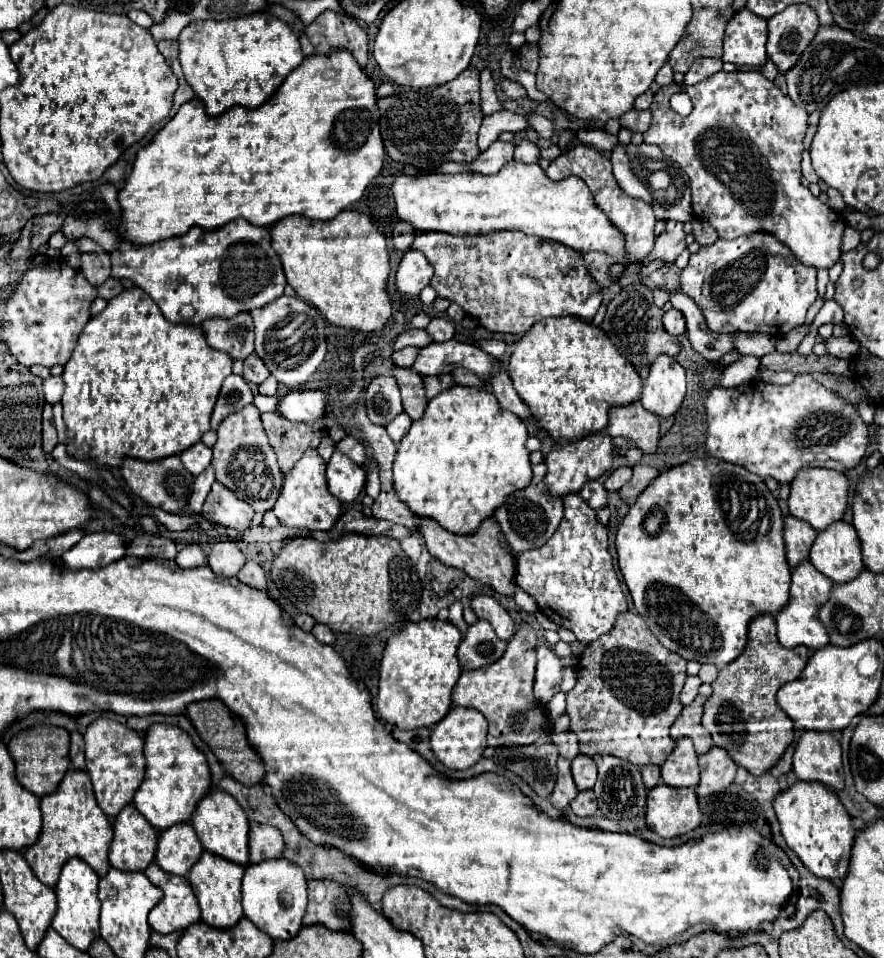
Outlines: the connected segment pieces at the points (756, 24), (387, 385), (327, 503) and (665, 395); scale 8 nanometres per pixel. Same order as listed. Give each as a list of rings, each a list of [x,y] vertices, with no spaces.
[[[740,9],[726,25],[724,35],[724,61],[738,67],[766,63],[766,37],[768,21],[748,9]]]
[[[378,375],[366,389],[368,419],[376,425],[388,425],[398,413],[402,413],[400,391],[392,375]]]
[[[306,451],[302,455],[302,459],[296,461],[296,467],[292,467],[292,471],[288,471],[288,475],[284,475],[284,483],[282,483],[278,501],[272,509],[282,525],[302,527],[302,529],[310,529],[310,531],[332,529],[332,525],[340,517],[342,505],[328,490],[326,467],[327,465],[318,451]]]
[[[658,355],[658,359],[652,361],[648,377],[642,387],[640,401],[644,409],[660,417],[676,415],[684,395],[686,395],[684,367],[668,355]]]

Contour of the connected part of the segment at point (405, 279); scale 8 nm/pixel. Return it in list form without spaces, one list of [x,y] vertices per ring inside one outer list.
[[[408,251],[396,269],[396,289],[404,295],[416,297],[428,285],[432,267],[420,251]]]

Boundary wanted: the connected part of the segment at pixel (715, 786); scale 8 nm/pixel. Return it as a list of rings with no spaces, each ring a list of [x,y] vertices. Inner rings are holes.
[[[712,747],[708,753],[700,755],[698,765],[700,765],[700,783],[698,783],[700,797],[720,793],[734,781],[736,763],[732,761],[732,757],[728,757],[728,751],[724,751],[722,747]]]

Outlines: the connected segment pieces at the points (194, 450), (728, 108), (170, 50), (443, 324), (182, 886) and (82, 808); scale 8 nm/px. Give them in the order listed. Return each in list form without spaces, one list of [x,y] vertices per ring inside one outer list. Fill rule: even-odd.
[[[196,443],[192,447],[188,447],[186,451],[180,453],[180,459],[184,463],[184,467],[196,477],[200,475],[200,471],[210,467],[210,459],[212,459],[212,449],[206,447],[204,443]]]
[[[718,71],[690,87],[670,83],[660,87],[654,95],[650,111],[652,125],[644,133],[644,141],[658,145],[662,153],[678,163],[690,177],[692,213],[696,219],[706,219],[722,239],[736,239],[752,231],[768,231],[788,245],[798,261],[810,267],[830,269],[840,259],[840,237],[846,227],[844,217],[824,205],[800,183],[802,141],[808,129],[808,113],[796,107],[796,103],[792,103],[792,99],[788,99],[788,95],[784,95],[770,79],[754,71]],[[678,91],[684,91],[694,105],[688,117],[678,115],[670,107],[670,97]]]
[[[162,39],[160,43],[158,43],[158,49],[160,49],[160,53],[166,57],[166,59],[178,59],[178,55],[180,55],[180,45],[178,45],[178,39]]]
[[[434,317],[428,327],[426,327],[428,335],[432,335],[432,341],[440,343],[440,341],[448,341],[455,336],[455,326],[452,321],[448,321],[446,317]],[[448,331],[451,332],[451,335],[448,335]]]
[[[150,863],[144,875],[164,891],[164,899],[160,899],[160,903],[156,903],[156,907],[148,915],[150,927],[154,931],[182,931],[188,925],[200,921],[200,907],[196,903],[196,897],[192,895],[192,887],[188,887],[186,877],[168,875],[166,871],[160,871],[156,863]]]
[[[70,769],[60,781],[58,789],[40,799],[40,811],[42,811],[40,837],[36,845],[30,845],[22,851],[26,857],[26,863],[38,875],[38,879],[54,887],[54,883],[58,881],[62,863],[70,857],[84,859],[100,877],[104,877],[104,873],[110,867],[108,865],[108,843],[112,841],[112,821],[100,811],[94,799],[88,773],[80,769]]]

